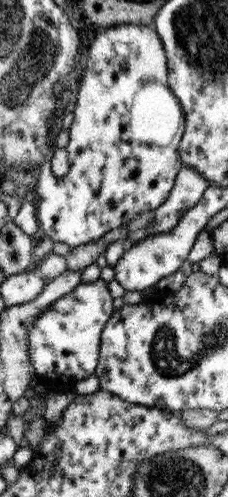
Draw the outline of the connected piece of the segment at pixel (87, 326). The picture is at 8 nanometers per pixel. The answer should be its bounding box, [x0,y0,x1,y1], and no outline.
[28,278,115,391]

